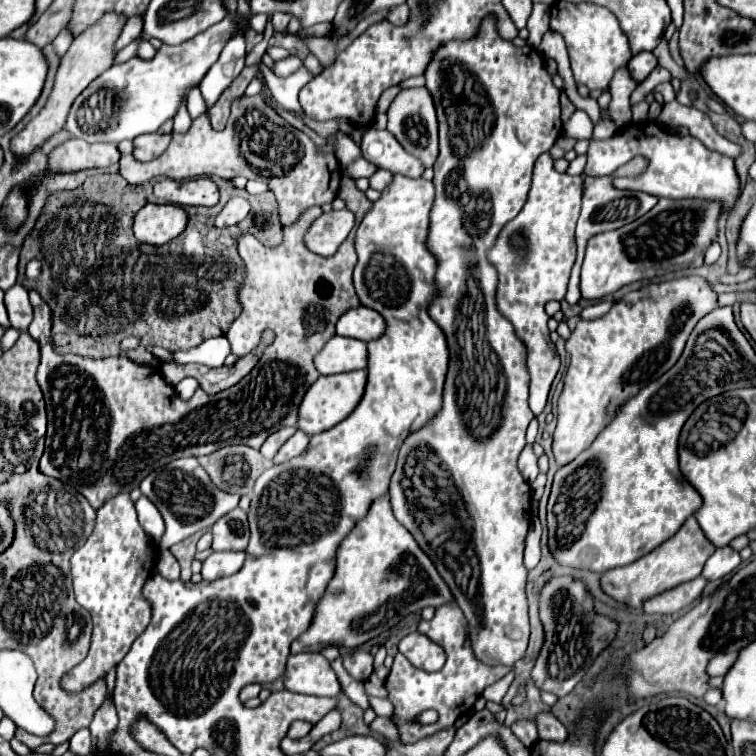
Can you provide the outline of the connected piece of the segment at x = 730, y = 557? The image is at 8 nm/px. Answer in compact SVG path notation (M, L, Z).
M718 547L716 553L706 561L702 575L706 579L720 579L740 565L740 555L732 547Z

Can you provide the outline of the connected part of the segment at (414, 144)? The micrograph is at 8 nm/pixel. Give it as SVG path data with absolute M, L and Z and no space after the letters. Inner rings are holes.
M426 87L418 89L402 89L398 97L392 101L388 109L388 131L398 139L398 143L418 157L424 167L432 167L438 157L438 121L436 121L436 109L432 95Z

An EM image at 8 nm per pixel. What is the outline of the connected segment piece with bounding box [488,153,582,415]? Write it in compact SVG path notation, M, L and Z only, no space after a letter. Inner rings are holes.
M548 153L540 155L534 165L534 183L528 195L526 205L498 235L496 245L488 251L488 261L498 269L500 283L498 283L498 309L508 321L514 325L516 335L524 341L528 349L528 371L530 371L530 397L532 397L532 411L540 415L550 385L558 373L560 357L552 349L550 331L548 331L548 315L544 305L550 299L562 301L566 295L568 279L572 265L576 261L576 241L574 241L574 227L580 215L580 199L582 199L582 177L570 177L566 173L558 173L552 167L552 157ZM518 233L526 249L520 251L512 245L510 237Z

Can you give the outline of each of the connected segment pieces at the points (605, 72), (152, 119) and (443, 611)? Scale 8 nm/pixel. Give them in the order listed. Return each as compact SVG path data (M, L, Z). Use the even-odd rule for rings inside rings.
M558 1L550 13L550 29L560 33L566 41L574 79L584 83L588 89L606 89L614 71L626 65L632 57L628 39L620 29L616 17L600 5L594 3L564 3Z
M226 17L220 23L206 29L204 33L186 41L184 45L176 45L176 47L162 45L162 49L156 53L156 57L152 61L144 61L144 59L134 57L122 65L110 67L84 93L80 93L80 97L74 101L70 115L68 115L68 121L66 121L66 131L72 137L80 137L88 143L116 143L116 145L124 139L132 141L138 135L156 133L166 119L172 119L176 115L186 91L196 87L202 81L202 77L206 75L206 71L216 63L216 59L220 57L220 51L224 49L224 45L232 37L234 27L236 25L232 23L232 19ZM100 89L112 91L112 95L114 95L112 113L114 115L104 127L98 127L98 129L86 127L84 129L78 123L78 109L82 107L82 103L90 95L98 93Z
M450 601L448 605L440 605L440 609L436 609L430 621L422 621L418 625L418 631L428 635L438 645L442 645L448 655L448 661L440 671L426 673L416 669L404 655L394 657L394 665L386 679L386 689L388 689L388 699L394 705L394 725L398 727L402 743L416 743L422 737L428 737L428 735L434 735L436 731L452 727L460 715L466 715L472 711L472 705L476 703L476 699L482 695L482 691L488 685L500 681L504 675L512 671L512 667L484 665L474 657L470 639L468 639L468 623L454 601ZM426 709L438 711L436 723L422 725L418 721L418 715Z

